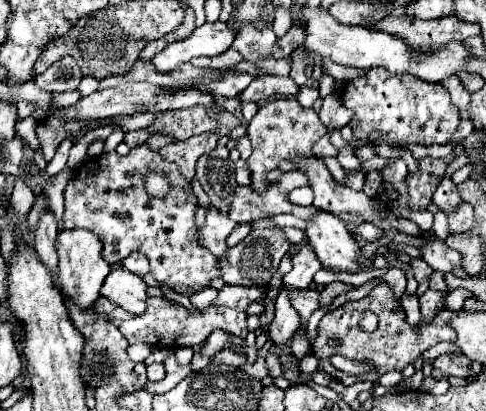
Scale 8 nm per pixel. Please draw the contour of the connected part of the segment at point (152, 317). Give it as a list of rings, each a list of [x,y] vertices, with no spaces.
[[[225,284],[219,290],[217,300],[213,302],[213,306],[209,306],[207,310],[187,310],[181,304],[169,304],[165,298],[149,298],[149,306],[143,314],[133,316],[127,314],[123,308],[113,306],[111,302],[103,302],[103,298],[99,298],[95,302],[95,310],[99,310],[101,314],[107,314],[107,318],[111,318],[111,322],[121,330],[121,334],[129,340],[129,344],[137,344],[137,342],[147,342],[159,348],[171,348],[171,346],[195,346],[199,342],[205,342],[205,338],[221,328],[227,330],[235,336],[245,338],[247,334],[243,334],[243,326],[245,326],[245,308],[251,302],[257,302],[259,298],[265,298],[267,286],[231,286]]]

